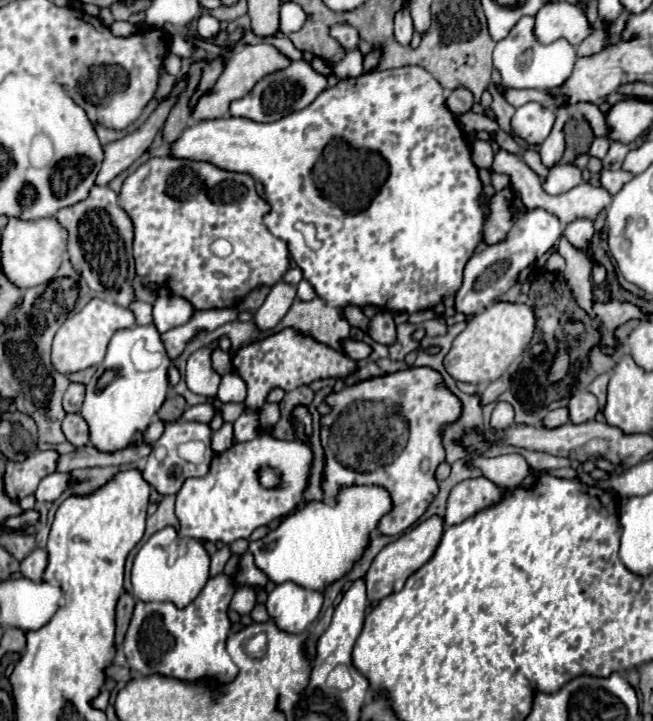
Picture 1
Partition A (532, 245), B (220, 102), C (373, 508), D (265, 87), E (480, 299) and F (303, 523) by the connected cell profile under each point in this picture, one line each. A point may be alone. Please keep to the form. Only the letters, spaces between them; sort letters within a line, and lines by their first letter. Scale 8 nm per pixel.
A E
B
C F
D

